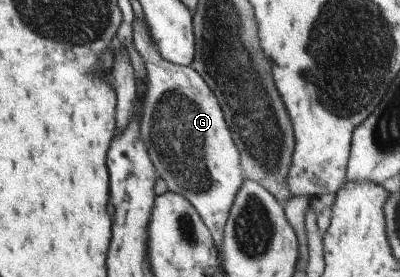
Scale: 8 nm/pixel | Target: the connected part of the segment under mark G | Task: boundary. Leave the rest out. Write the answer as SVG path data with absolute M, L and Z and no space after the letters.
M134 18L133 20L133 43L134 47L136 47L141 59L144 63L144 67L146 68L147 78L146 84L143 87L143 99L142 99L142 107L141 107L141 135L143 142L146 143L146 149L148 149L148 153L150 153L150 159L154 164L155 170L158 173L158 177L164 179L166 183L168 183L168 189L174 192L178 192L182 194L192 206L195 207L195 210L200 214L202 221L206 224L206 227L210 230L212 234L214 243L216 245L216 249L219 251L220 257L220 247L222 247L223 237L225 234L225 225L228 219L228 214L230 208L232 207L232 202L234 201L235 195L238 193L240 186L242 185L243 179L245 175L242 173L241 167L241 155L234 143L234 140L231 138L231 133L229 127L227 126L222 108L216 99L212 90L208 87L208 84L200 77L200 74L190 65L190 66L181 66L178 64L170 63L166 61L158 51L155 43L152 42L147 23L144 20L140 20L138 18Z

